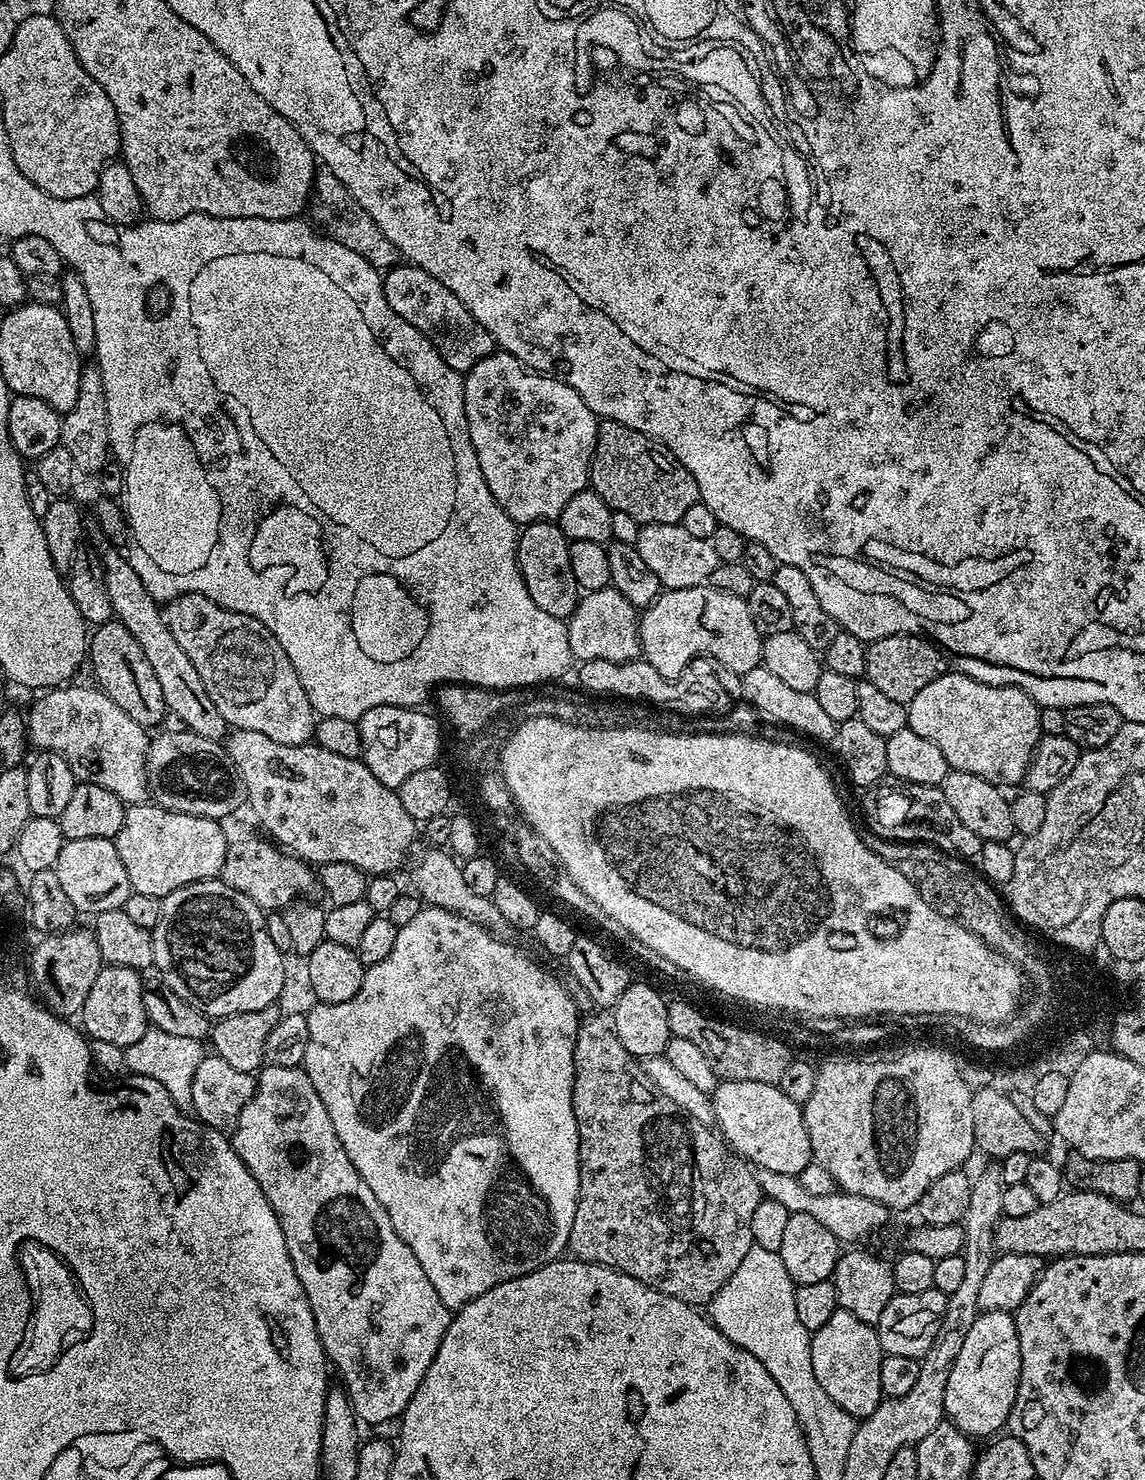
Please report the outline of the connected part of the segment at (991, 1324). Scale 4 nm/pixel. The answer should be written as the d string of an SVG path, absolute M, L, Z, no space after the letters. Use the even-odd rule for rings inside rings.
M981 1311L976 1317L974 1326L970 1326L966 1334L966 1342L962 1342L962 1350L958 1350L958 1358L950 1370L950 1378L946 1382L945 1417L959 1432L966 1433L970 1438L995 1437L1008 1423L1008 1415L1014 1406L1014 1398L1018 1394L1019 1381L1020 1339L1016 1329L1015 1315L1012 1312Z

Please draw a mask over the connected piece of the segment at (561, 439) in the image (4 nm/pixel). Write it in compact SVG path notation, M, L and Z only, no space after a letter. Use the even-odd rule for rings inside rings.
M503 350L492 351L482 358L482 362L463 373L463 378L470 442L474 446L474 454L478 454L478 466L482 466L482 478L486 478L490 494L494 494L498 506L502 506L517 525L536 524L540 520L555 521L562 514L562 506L566 506L574 494L589 487L598 418L570 386L555 376L525 368Z

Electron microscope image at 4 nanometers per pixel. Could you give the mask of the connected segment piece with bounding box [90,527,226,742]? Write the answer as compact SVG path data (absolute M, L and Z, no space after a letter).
M93 527L90 532L90 540L92 536L91 551L96 553L96 557L102 562L104 567L104 577L106 578L106 590L110 593L110 606L112 607L112 615L122 626L126 628L134 636L135 641L142 646L142 651L146 654L147 661L150 662L151 669L154 670L155 677L158 678L159 685L162 686L162 695L165 698L165 706L167 711L173 716L176 715L181 720L183 727L189 732L197 732L202 738L223 741L226 736L226 725L222 714L218 714L218 706L214 706L214 702L210 702L210 694L206 694L206 686L202 686L202 678L198 678L198 670L194 670L194 662L190 662L190 658L186 658L186 650L182 650L182 646L178 646L178 641L174 639L174 634L170 634L168 622L164 619L161 605L150 594L145 577L140 577L138 573L132 569L132 564L123 555L121 549L114 547L110 541L102 534L102 530Z

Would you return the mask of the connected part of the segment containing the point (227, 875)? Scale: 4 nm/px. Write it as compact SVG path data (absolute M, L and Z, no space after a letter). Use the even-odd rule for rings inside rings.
M233 839L229 843L223 883L249 896L262 910L283 910L297 898L311 897L308 895L318 888L317 873L299 856L277 846L271 839L263 839Z

